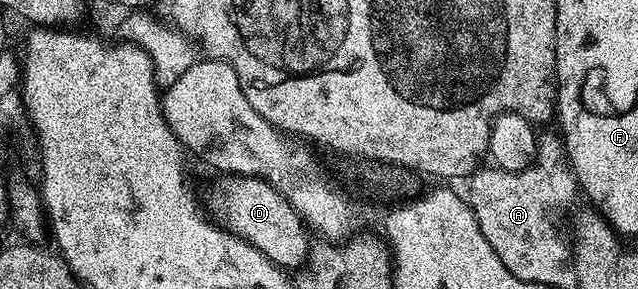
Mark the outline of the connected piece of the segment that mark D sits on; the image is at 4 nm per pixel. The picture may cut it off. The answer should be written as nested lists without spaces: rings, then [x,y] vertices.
[[[232,174],[219,179],[218,187],[210,198],[210,206],[208,202],[209,213],[225,229],[231,230],[245,242],[251,242],[261,254],[268,256],[268,260],[272,260],[283,270],[297,271],[305,263],[312,244],[310,240],[306,240],[308,227],[294,211],[292,204],[288,204],[284,195],[276,192],[264,178]]]

